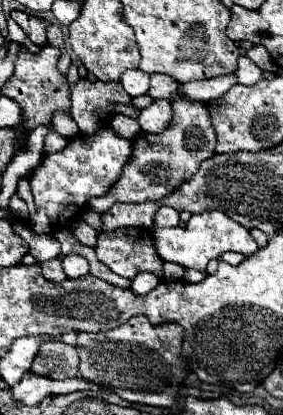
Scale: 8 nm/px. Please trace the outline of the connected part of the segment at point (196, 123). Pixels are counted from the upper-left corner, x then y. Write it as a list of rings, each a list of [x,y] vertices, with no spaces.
[[[152,74],[150,78],[152,78],[152,92],[168,92],[166,96],[172,102],[174,118],[168,130],[164,130],[162,134],[140,132],[134,138],[134,154],[130,162],[124,166],[120,180],[110,188],[108,194],[92,198],[88,202],[88,208],[94,212],[104,214],[114,202],[160,202],[162,198],[178,190],[182,182],[190,180],[196,174],[200,162],[214,156],[216,134],[206,104],[188,100],[184,94],[180,94],[180,82],[168,78],[166,74]]]

